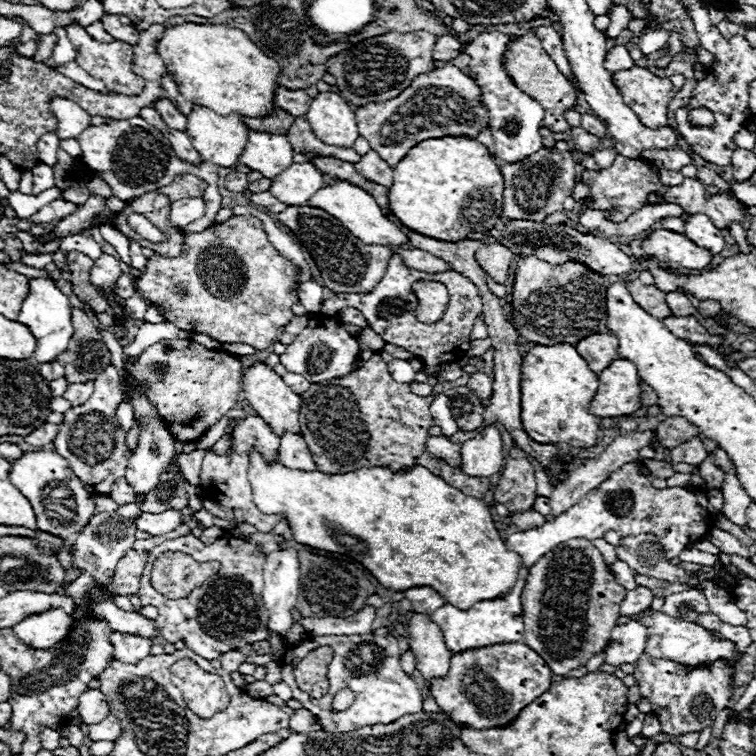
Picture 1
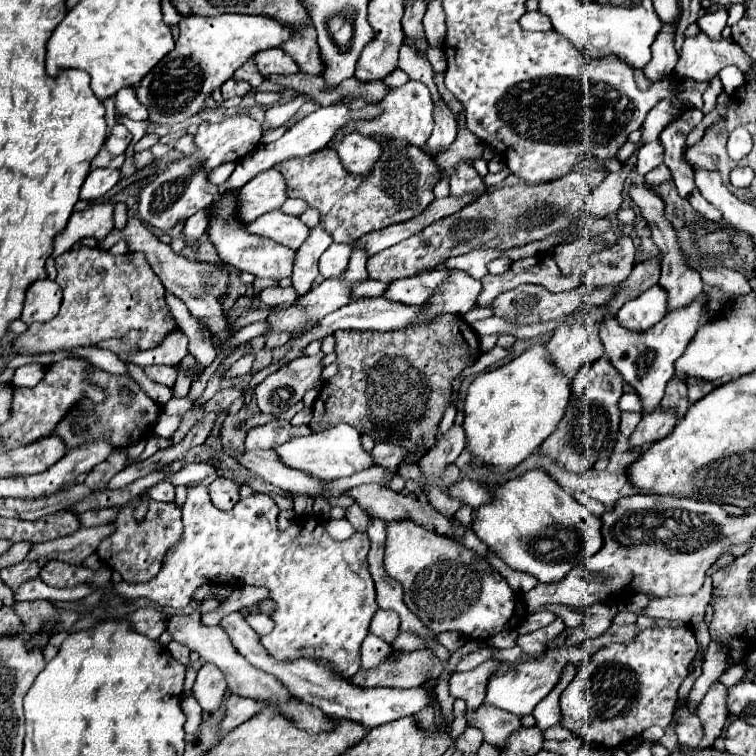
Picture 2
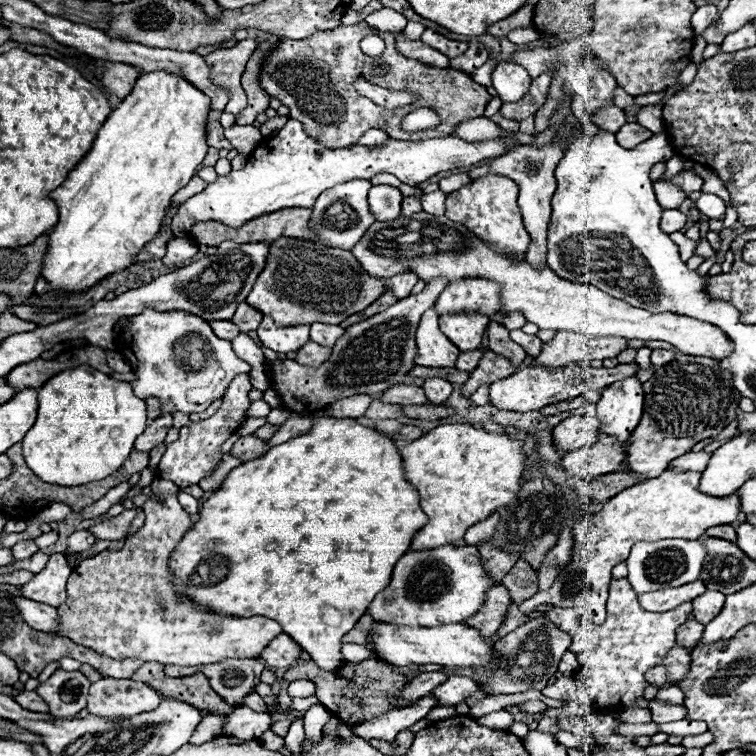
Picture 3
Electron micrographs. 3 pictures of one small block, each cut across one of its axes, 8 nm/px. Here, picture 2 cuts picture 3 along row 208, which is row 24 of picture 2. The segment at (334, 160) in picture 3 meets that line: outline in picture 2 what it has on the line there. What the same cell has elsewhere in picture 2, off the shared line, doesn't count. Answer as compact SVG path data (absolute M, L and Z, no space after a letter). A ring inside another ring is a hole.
M222 14L222 16L214 16L214 18L202 18L202 16L184 16L178 22L180 34L176 38L176 48L174 52L170 52L168 56L164 56L138 84L136 88L136 98L140 100L140 104L146 106L148 110L148 120L152 124L162 124L162 126L172 126L176 124L176 116L194 116L200 110L204 110L204 100L216 90L220 88L226 80L230 80L234 76L234 72L252 56L258 54L266 48L276 48L280 46L290 34L290 28L284 28L282 24L278 24L272 18L266 16L242 16L242 14Z

